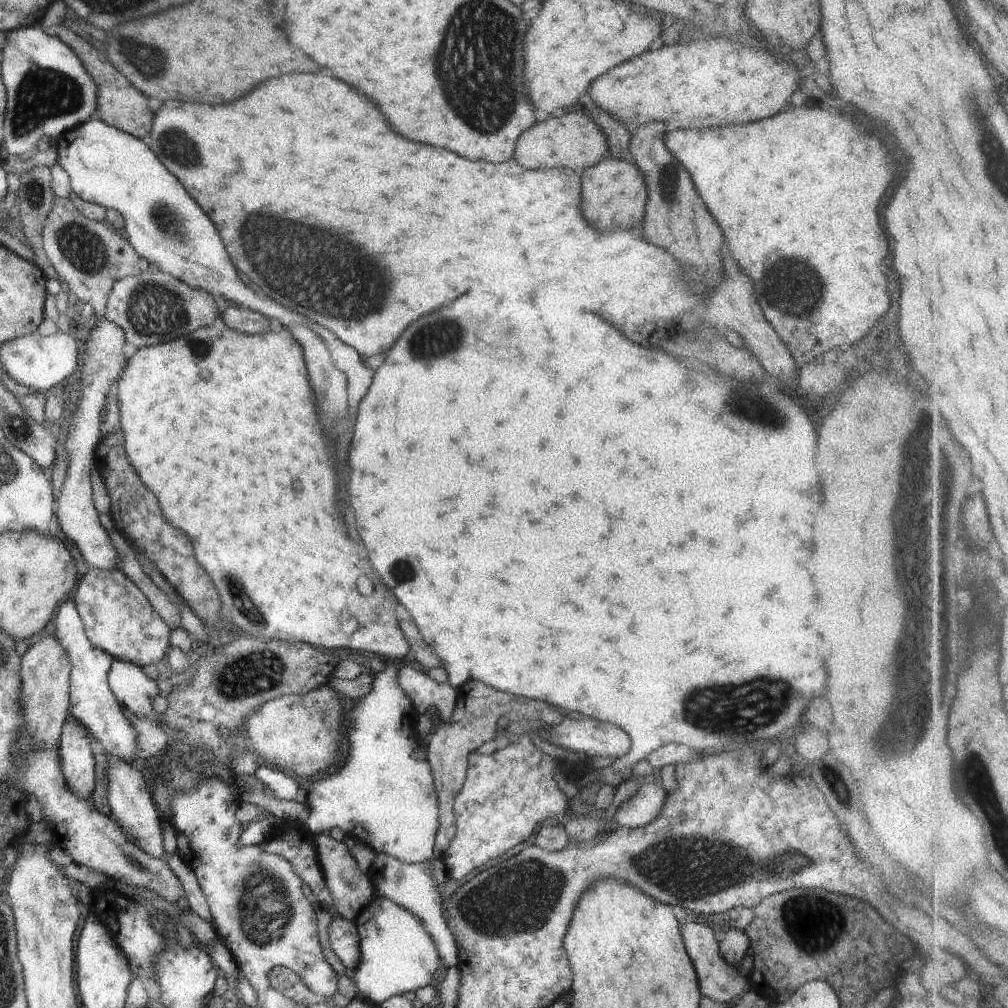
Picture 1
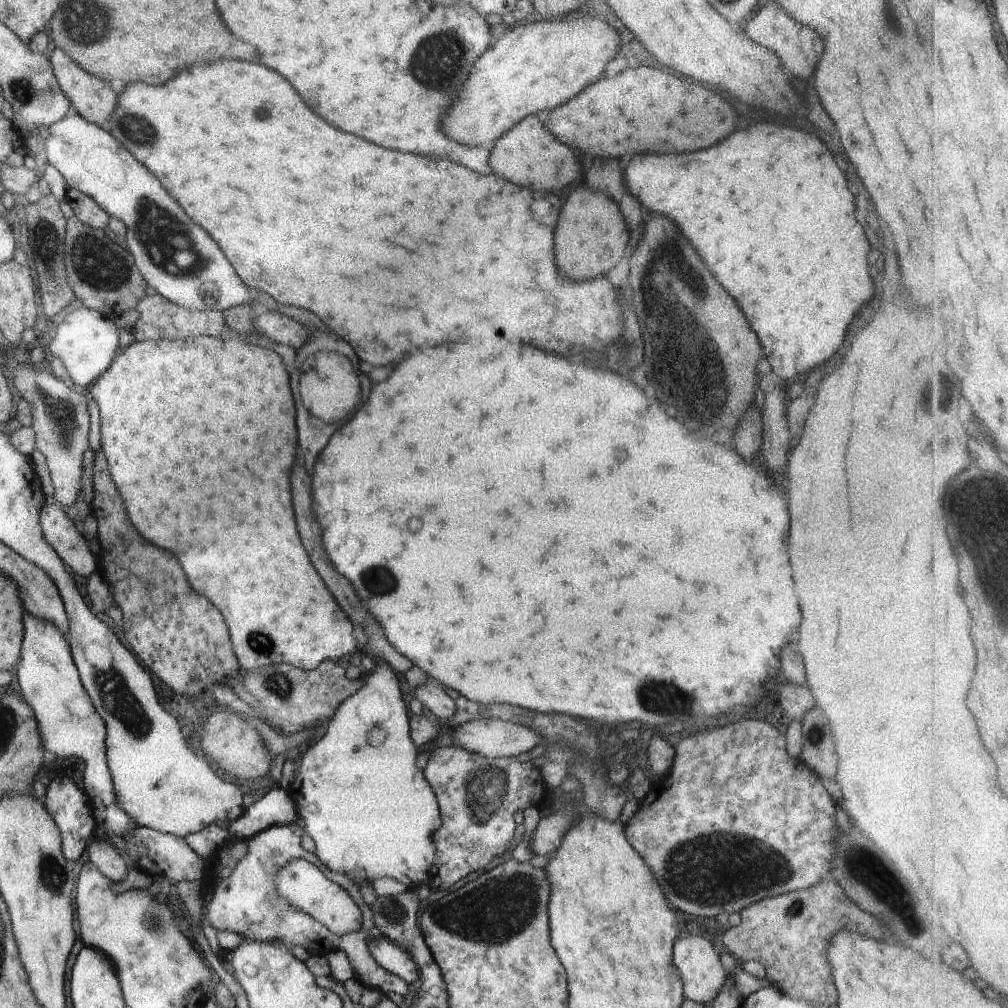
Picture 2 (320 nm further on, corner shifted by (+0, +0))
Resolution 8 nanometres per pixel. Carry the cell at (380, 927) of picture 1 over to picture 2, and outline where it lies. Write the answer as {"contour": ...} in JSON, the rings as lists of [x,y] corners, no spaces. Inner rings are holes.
{"contour":[[[387,937],[372,939],[368,943],[368,948],[372,958],[388,972],[395,974],[410,986],[414,980],[418,980],[419,970],[409,952]]]}

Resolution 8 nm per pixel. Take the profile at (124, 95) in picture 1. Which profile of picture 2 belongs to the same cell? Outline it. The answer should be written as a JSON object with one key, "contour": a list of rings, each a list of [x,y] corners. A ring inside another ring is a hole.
{"contour":[[[56,48],[48,59],[52,65],[53,73],[62,89],[68,97],[70,104],[76,108],[78,114],[89,123],[103,125],[107,118],[115,110],[118,100],[117,94],[106,80],[101,81],[98,77],[85,71],[79,64],[76,64],[63,50]]]}

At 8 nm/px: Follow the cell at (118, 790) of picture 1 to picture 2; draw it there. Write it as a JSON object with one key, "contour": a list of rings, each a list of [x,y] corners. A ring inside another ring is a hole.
{"contour":[[[24,609],[21,614],[23,639],[21,642],[21,657],[16,670],[18,684],[22,690],[23,699],[32,708],[38,723],[39,735],[45,750],[56,756],[78,756],[85,762],[83,774],[83,790],[89,794],[93,806],[93,815],[97,822],[98,832],[111,835],[118,839],[124,831],[136,825],[133,820],[115,804],[112,777],[106,762],[105,732],[106,727],[100,715],[96,712],[88,693],[82,686],[80,675],[73,661],[71,650],[60,629],[53,620],[32,614]]]}

